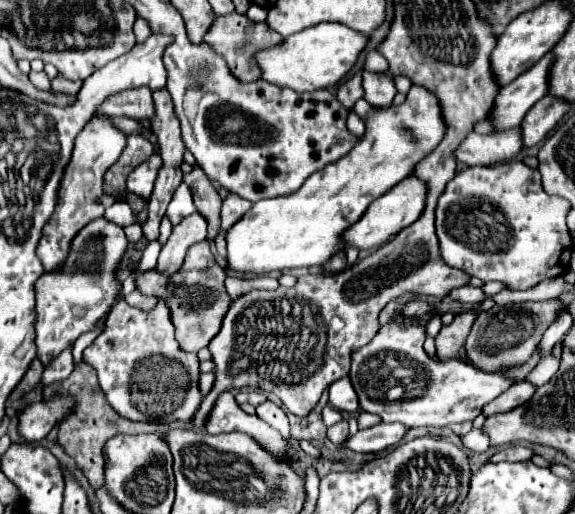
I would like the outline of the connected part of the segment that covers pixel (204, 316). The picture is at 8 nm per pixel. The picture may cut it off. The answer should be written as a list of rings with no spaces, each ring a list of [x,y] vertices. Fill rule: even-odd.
[[[202,240],[188,248],[184,264],[176,274],[164,276],[158,270],[148,270],[138,274],[136,290],[140,290],[146,296],[162,298],[170,308],[170,320],[176,328],[176,340],[180,348],[186,352],[198,352],[206,348],[210,340],[220,332],[222,320],[232,304],[224,288],[224,278],[226,278],[226,270],[216,264],[208,240]]]

